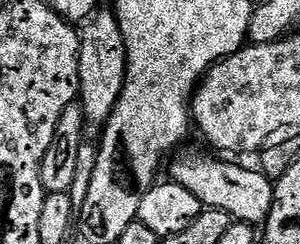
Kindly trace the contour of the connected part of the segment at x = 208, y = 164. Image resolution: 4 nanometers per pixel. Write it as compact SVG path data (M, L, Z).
M183 153L175 158L177 161L172 165L171 180L186 187L186 191L194 191L194 195L198 195L198 199L205 207L226 211L237 222L245 225L263 226L272 210L274 188L273 182L264 172L256 167L243 169L240 165L219 161L208 153Z

